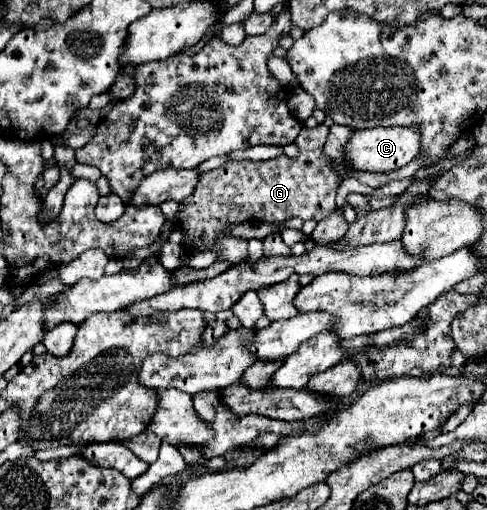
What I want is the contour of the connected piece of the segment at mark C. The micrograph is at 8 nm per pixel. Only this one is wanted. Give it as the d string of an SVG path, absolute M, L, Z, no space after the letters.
M373 127L355 131L347 143L345 159L357 171L371 171L371 173L391 173L407 165L419 153L419 129L407 127Z

